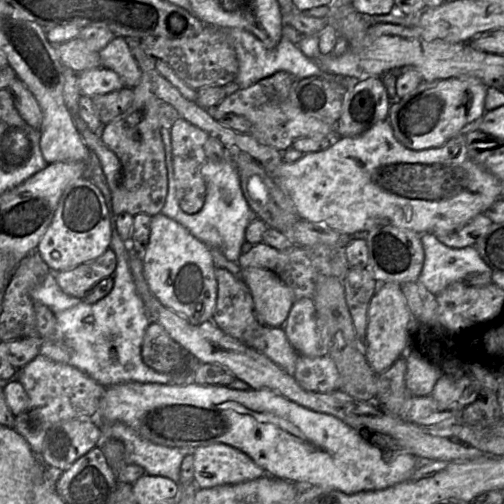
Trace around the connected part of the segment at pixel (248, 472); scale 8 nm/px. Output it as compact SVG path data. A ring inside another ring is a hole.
M227 444L196 447L192 455L199 488L242 483L266 474L247 454Z

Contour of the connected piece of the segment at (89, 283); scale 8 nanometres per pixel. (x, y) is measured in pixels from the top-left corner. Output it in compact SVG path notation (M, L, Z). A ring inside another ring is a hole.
M108 248L96 259L65 271L53 272L61 290L67 295L83 299L102 279L113 277L116 255Z

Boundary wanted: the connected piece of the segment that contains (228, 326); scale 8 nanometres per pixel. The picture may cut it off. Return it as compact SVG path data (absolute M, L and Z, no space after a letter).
M216 268L215 278L218 291L211 321L224 333L244 343L244 332L258 321L251 292L241 277L234 276L226 269Z

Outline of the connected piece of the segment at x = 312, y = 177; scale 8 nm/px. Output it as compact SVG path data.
M382 120L377 122L372 128L360 136L335 138L333 144L324 151L306 153L295 162L283 161L276 171L277 185L290 198L300 216L300 219L312 223L327 225L337 232L353 236L353 239L356 239L362 234L364 234L365 239L365 234L378 225L393 225L398 228L412 230L419 234L448 234L460 229L478 214L484 214L484 212L494 202L502 198L503 193L499 179L469 159L464 133L465 132L460 132L456 137L454 137L455 140L458 140L461 144L459 153L458 147L457 150L443 150L443 146L439 148L415 151L402 145L395 138L388 120Z

